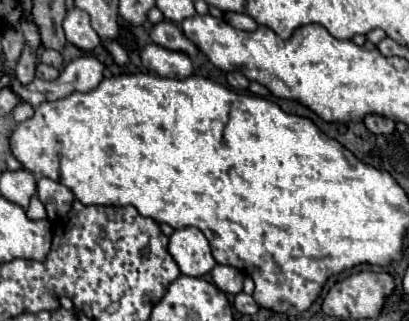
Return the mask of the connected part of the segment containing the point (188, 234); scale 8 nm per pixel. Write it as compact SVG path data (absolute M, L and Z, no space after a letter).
M198 228L174 230L168 250L186 276L206 276L216 266L210 244Z

